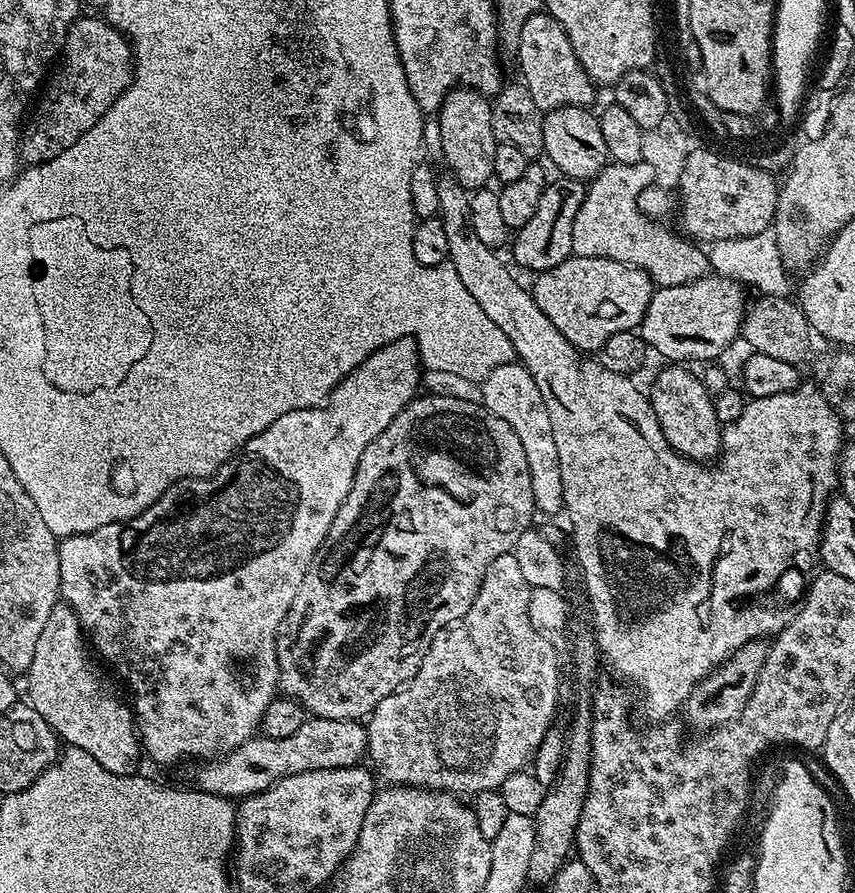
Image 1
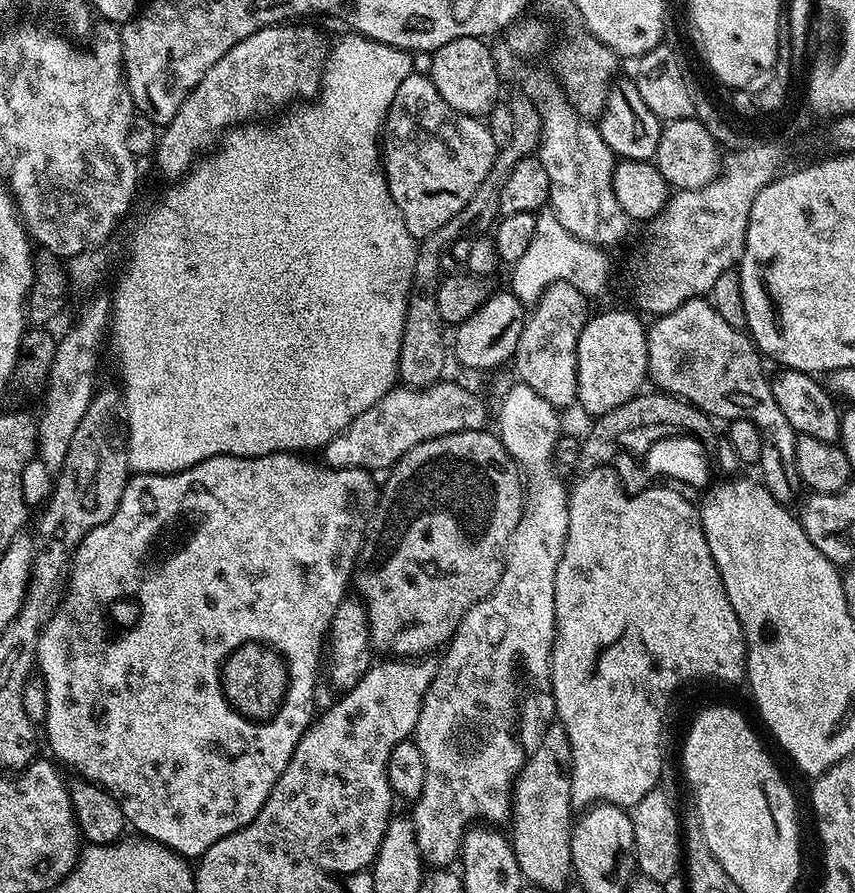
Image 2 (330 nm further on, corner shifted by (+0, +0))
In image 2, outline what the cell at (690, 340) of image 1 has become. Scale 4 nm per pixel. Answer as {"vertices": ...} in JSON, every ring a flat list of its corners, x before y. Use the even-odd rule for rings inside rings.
{"vertices":[[635,311,632,312,600,312,597,316,595,313,585,324,582,334,578,338,576,398,579,407,582,406,589,412,589,417,595,418,622,406,622,402,632,399,645,387,645,385,643,386,644,380,646,384,648,376,648,334,646,324,639,320,641,317]]}

